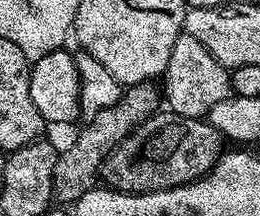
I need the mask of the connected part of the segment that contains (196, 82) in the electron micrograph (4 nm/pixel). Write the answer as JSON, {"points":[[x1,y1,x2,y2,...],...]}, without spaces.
{"points":[[181,33,172,46,171,57,168,58,167,69,163,76,163,99,172,113,181,117,200,119,204,118,213,105,220,101,232,98,230,85,230,70,221,62,215,61,211,53,192,35]]}

